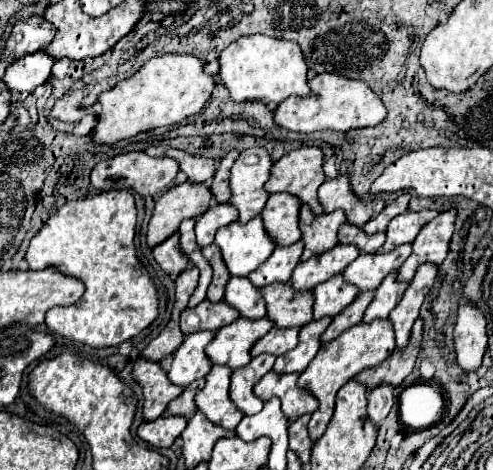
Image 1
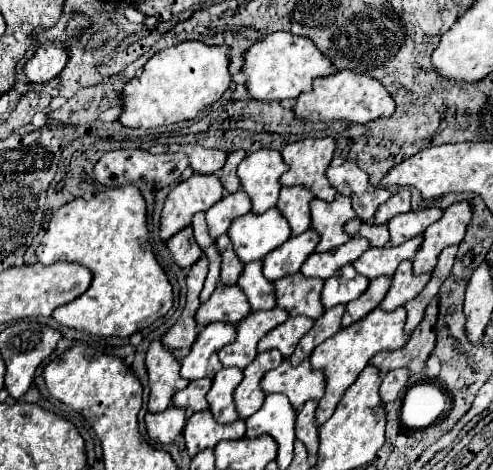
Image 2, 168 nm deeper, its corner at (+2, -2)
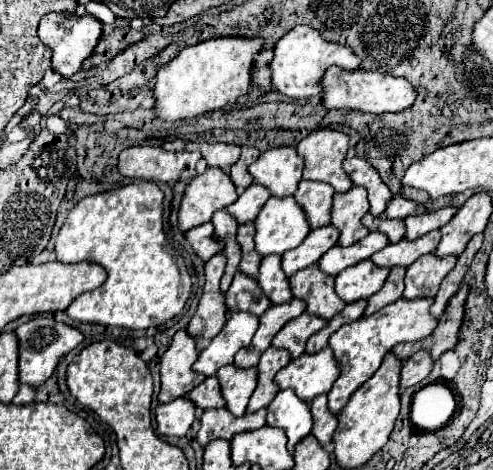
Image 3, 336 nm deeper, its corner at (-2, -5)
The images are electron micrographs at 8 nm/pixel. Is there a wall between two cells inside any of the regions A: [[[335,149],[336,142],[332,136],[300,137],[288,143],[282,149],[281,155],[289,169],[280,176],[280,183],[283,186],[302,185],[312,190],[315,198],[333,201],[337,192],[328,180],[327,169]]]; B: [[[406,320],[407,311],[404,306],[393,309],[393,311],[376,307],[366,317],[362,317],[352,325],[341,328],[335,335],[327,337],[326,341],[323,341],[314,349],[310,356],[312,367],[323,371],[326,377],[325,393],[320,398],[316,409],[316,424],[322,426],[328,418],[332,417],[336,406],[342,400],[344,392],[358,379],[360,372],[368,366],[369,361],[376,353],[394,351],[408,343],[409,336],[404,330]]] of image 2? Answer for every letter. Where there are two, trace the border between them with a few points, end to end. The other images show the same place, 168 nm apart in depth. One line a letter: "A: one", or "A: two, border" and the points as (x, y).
A: one
B: one

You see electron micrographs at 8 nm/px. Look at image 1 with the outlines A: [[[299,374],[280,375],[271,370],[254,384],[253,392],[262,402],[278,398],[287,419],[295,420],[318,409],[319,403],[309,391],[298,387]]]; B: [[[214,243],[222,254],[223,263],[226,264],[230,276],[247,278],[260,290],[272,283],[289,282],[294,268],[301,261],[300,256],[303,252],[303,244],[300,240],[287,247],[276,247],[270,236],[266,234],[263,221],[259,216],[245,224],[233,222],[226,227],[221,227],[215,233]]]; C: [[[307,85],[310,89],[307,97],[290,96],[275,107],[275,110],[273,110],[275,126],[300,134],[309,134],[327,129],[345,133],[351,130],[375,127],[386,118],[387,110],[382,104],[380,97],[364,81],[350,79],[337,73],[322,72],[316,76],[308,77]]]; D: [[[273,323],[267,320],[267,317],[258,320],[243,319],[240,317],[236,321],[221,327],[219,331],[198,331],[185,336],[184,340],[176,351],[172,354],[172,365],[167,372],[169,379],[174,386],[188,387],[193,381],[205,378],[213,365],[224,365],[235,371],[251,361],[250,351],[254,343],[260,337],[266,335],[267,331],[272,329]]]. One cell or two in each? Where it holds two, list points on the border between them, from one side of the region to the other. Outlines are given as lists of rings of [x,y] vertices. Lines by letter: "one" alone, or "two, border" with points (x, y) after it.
A: one
B: two, border (276, 247), (261, 265), (252, 270), (247, 277)
C: one
D: two, border (214, 332), (204, 348), (207, 359), (212, 365)

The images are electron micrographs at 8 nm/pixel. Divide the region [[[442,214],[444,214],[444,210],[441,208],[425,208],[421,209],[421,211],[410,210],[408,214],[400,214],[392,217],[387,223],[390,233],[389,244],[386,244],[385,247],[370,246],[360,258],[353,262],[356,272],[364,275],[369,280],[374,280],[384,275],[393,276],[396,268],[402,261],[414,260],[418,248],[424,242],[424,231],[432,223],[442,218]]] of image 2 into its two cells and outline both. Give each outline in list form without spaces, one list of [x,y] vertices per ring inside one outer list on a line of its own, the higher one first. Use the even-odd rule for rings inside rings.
[[[425,208],[392,217],[387,223],[390,233],[389,245],[398,246],[416,235],[423,234],[428,226],[442,218],[442,214],[444,210],[441,208]]]
[[[424,234],[416,235],[401,245],[385,247],[371,247],[353,262],[357,273],[369,280],[377,277],[393,276],[402,261],[414,260],[418,248],[424,242]]]

